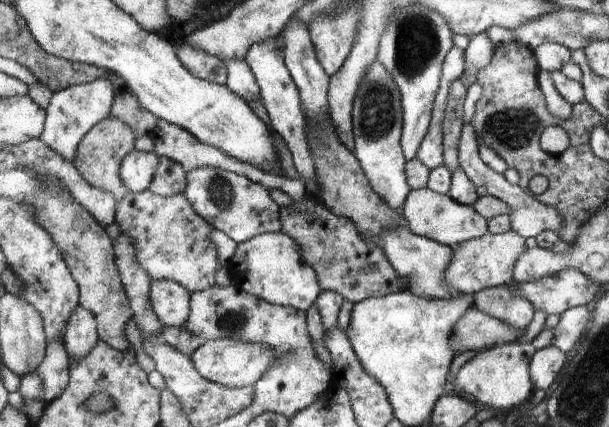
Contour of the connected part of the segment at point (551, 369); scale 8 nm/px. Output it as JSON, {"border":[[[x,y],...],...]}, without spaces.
{"border":[[[552,345],[535,351],[529,365],[529,376],[533,381],[534,390],[548,391],[563,364],[565,356]]]}

